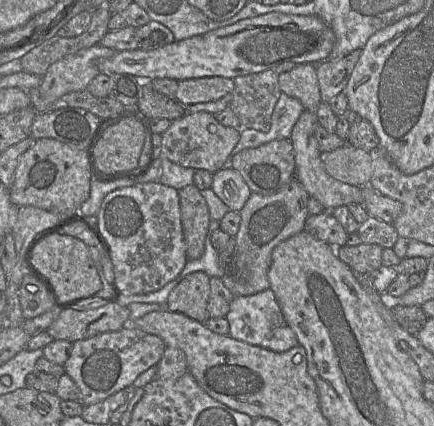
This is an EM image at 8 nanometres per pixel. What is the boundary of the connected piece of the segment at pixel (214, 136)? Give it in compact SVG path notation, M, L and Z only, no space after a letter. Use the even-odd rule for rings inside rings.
M209 112L187 113L172 121L162 134L162 156L185 168L215 173L224 167L240 139L240 131L220 124L215 115Z

